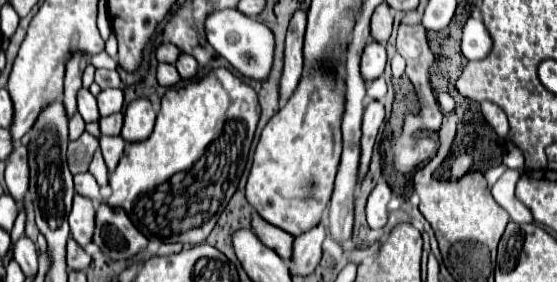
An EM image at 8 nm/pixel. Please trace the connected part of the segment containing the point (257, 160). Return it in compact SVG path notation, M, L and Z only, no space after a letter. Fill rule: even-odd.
M314 70L312 74L304 72L296 92L288 100L288 104L270 118L256 146L252 170L246 182L246 198L266 222L292 234L294 238L314 228L330 202L334 190L334 176L338 172L342 153L341 122L344 102L344 76L338 70ZM328 114L336 114L334 125L330 124Z

